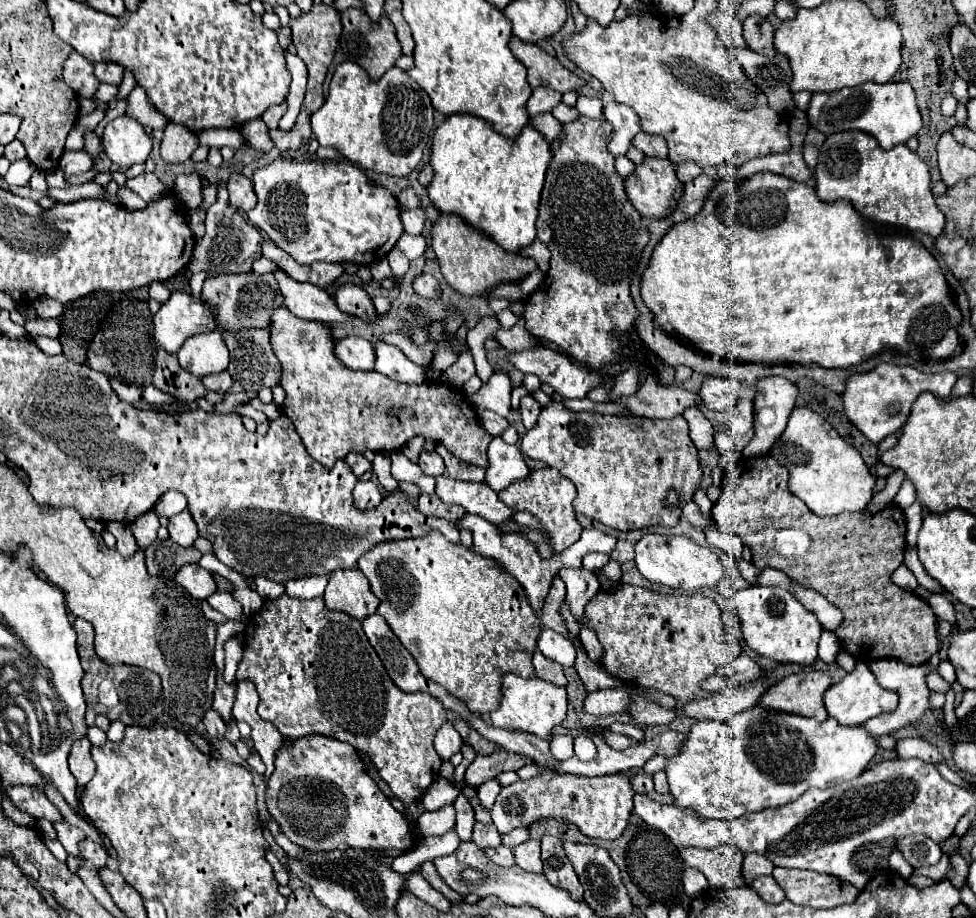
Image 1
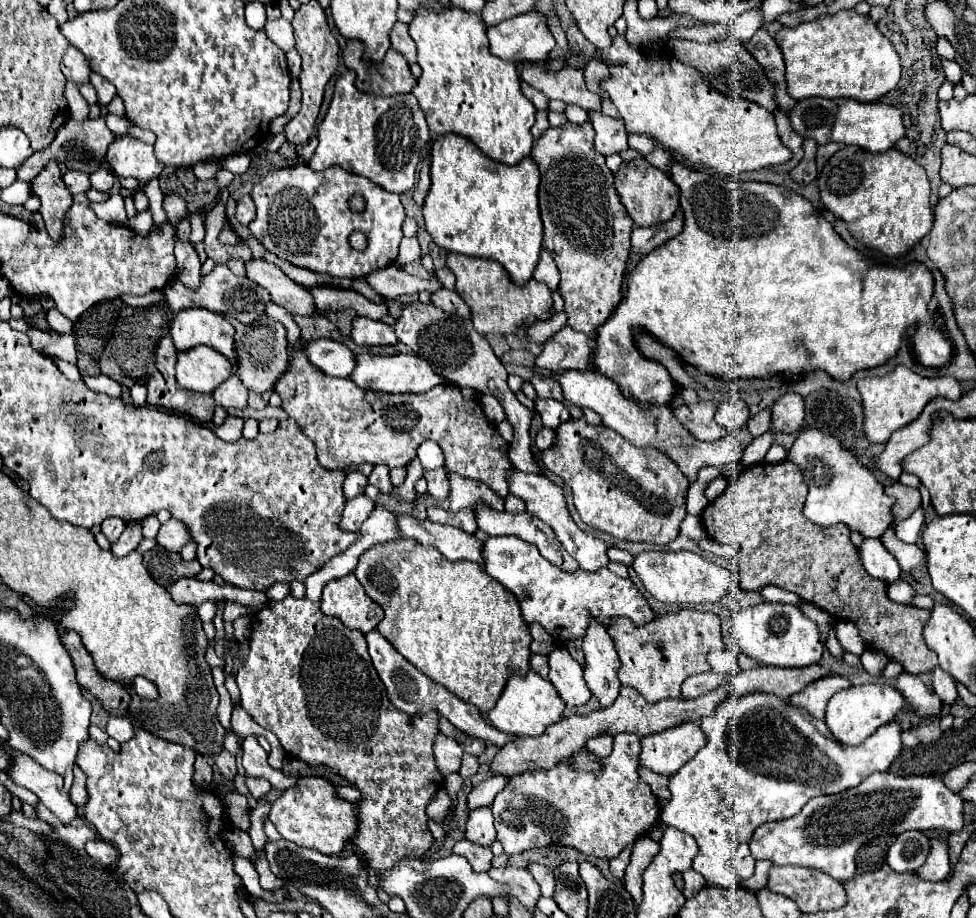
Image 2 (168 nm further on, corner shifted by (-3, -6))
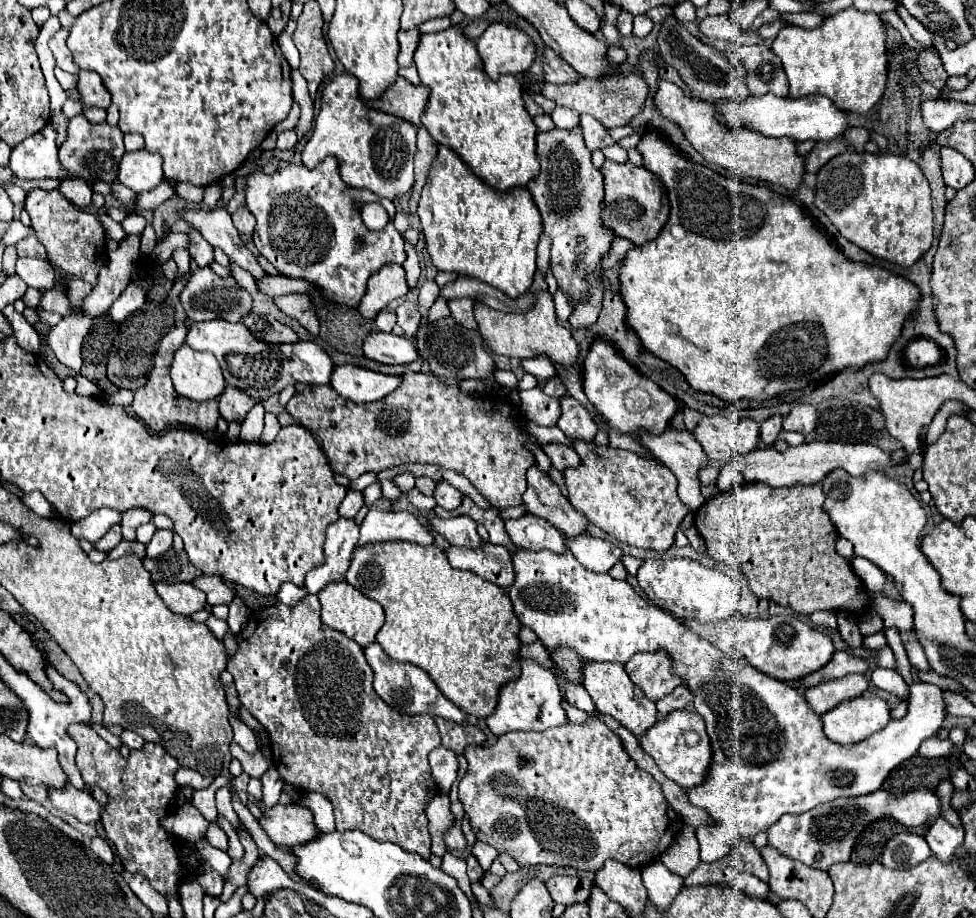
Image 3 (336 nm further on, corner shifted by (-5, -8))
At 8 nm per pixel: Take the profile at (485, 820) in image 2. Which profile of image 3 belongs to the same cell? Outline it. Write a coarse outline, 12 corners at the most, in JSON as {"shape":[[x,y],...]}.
{"shape":[[486,842],[472,846],[472,854],[484,870],[488,870],[498,850]]}

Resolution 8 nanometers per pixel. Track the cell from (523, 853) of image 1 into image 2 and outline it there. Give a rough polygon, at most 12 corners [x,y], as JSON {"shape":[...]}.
{"shape":[[532,864],[534,880],[540,884],[542,896],[552,896],[556,880],[552,870]]}

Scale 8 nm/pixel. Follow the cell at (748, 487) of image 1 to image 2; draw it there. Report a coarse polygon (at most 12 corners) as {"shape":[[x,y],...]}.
{"shape":[[792,462],[756,464],[704,508],[740,586],[778,586],[906,672],[938,660],[930,610],[890,602],[844,524],[802,514]]}

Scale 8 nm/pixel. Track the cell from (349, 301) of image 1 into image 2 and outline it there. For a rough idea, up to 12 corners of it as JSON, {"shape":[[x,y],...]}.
{"shape":[[354,320],[352,340],[362,346],[398,342],[392,326]]}

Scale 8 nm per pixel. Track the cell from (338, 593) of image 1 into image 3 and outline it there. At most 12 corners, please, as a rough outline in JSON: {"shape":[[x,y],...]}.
{"shape":[[346,580],[318,594],[322,622],[362,648],[384,610]]}

